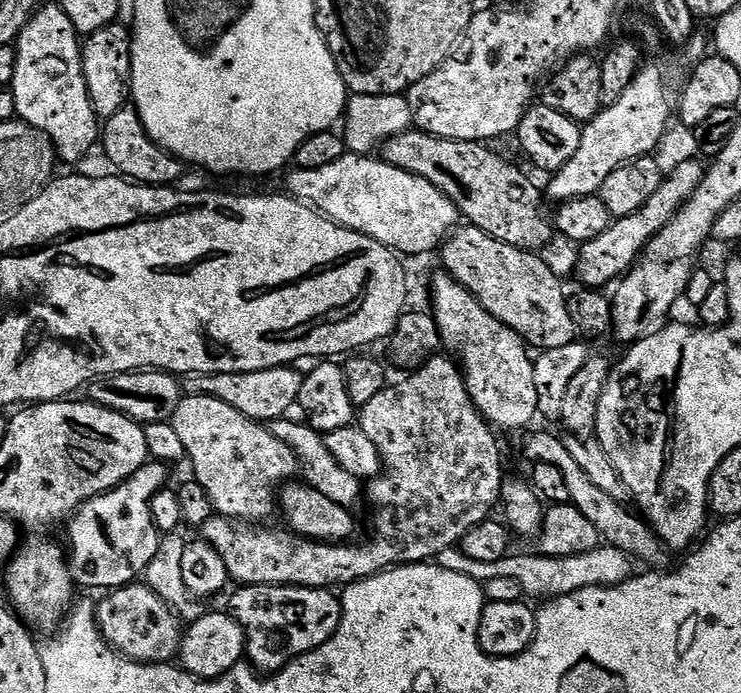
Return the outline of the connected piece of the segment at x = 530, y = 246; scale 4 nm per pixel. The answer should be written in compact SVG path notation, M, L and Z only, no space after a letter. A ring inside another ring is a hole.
M409 130L395 136L394 138L390 138L385 142L384 145L382 145L382 159L390 166L398 166L398 170L406 170L410 174L426 178L426 182L430 182L434 186L438 186L438 190L442 190L442 194L446 194L446 198L450 198L450 202L454 202L454 206L457 208L457 210L459 210L461 217L463 217L463 219L467 221L471 227L482 230L486 234L490 234L496 240L504 240L507 244L514 246L515 248L524 248L528 252L539 253L541 250L544 250L540 248L546 247L547 244L551 242L552 236L554 237L553 225L549 223L549 221L548 224L546 221L544 221L544 212L542 209L540 209L540 196L542 200L541 189L540 192L538 189L536 189L535 182L532 181L522 169L511 168L511 166L508 165L498 153L491 152L491 150L488 148L491 147L489 147L487 143L479 140L475 140L474 142L466 142L465 140L451 140L450 138L438 138L437 136L431 136L429 132Z

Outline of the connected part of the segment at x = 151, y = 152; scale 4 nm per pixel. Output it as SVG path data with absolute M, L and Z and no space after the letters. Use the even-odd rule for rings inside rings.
M126 106L118 110L109 120L102 124L102 148L104 144L104 156L113 164L115 171L121 177L127 178L138 184L147 184L150 188L162 188L165 186L179 185L183 178L186 165L162 146L158 146L146 132L146 126L142 124L142 118L137 114L135 107Z

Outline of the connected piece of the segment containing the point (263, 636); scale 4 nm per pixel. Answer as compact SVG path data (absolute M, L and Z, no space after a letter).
M246 584L235 590L237 592L232 596L230 615L244 628L247 663L261 674L282 671L290 661L322 646L340 625L341 597L327 588Z

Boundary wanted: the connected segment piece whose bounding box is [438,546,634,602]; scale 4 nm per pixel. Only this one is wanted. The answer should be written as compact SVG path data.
M601 546L590 550L586 554L554 558L553 556L516 556L510 554L498 562L474 562L474 558L466 558L466 554L459 547L442 550L438 563L446 570L454 570L454 574L466 574L478 581L490 578L514 578L518 586L522 586L525 597L541 596L541 601L557 600L560 596L569 596L578 590L587 588L609 588L620 584L633 575L633 561L622 550L611 546Z

